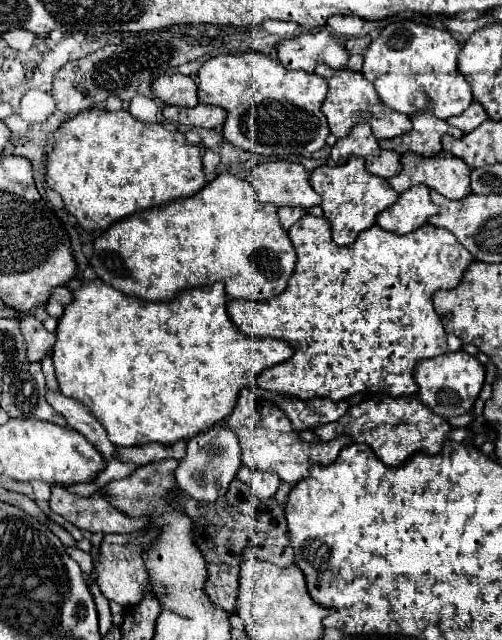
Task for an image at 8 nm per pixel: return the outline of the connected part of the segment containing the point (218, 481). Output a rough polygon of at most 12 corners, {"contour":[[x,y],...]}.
{"contour":[[216,424],[176,470],[190,498],[216,502],[240,466],[238,438]]}

